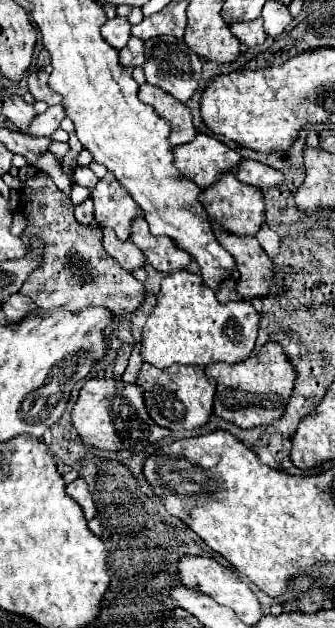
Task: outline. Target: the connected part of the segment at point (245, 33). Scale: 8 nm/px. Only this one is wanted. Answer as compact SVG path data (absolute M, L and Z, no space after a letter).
M253 20L253 22L247 22L247 24L231 24L231 32L247 46L257 46L257 44L263 44L267 34L263 30L263 20Z

